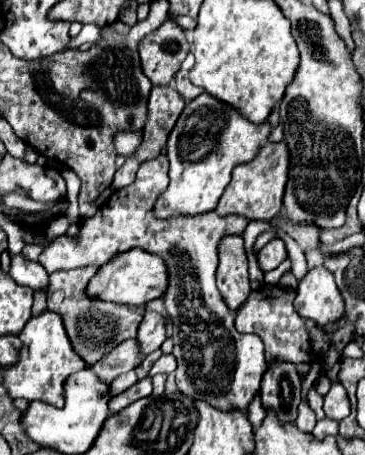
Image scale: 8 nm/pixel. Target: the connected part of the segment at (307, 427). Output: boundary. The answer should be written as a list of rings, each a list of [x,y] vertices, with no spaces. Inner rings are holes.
[[[301,400],[301,404],[299,404],[299,416],[297,416],[297,426],[299,426],[299,430],[303,430],[303,432],[311,432],[313,430],[313,426],[315,426],[315,422],[317,422],[317,418],[315,418],[315,412],[311,410],[311,406],[309,406],[309,400]]]

